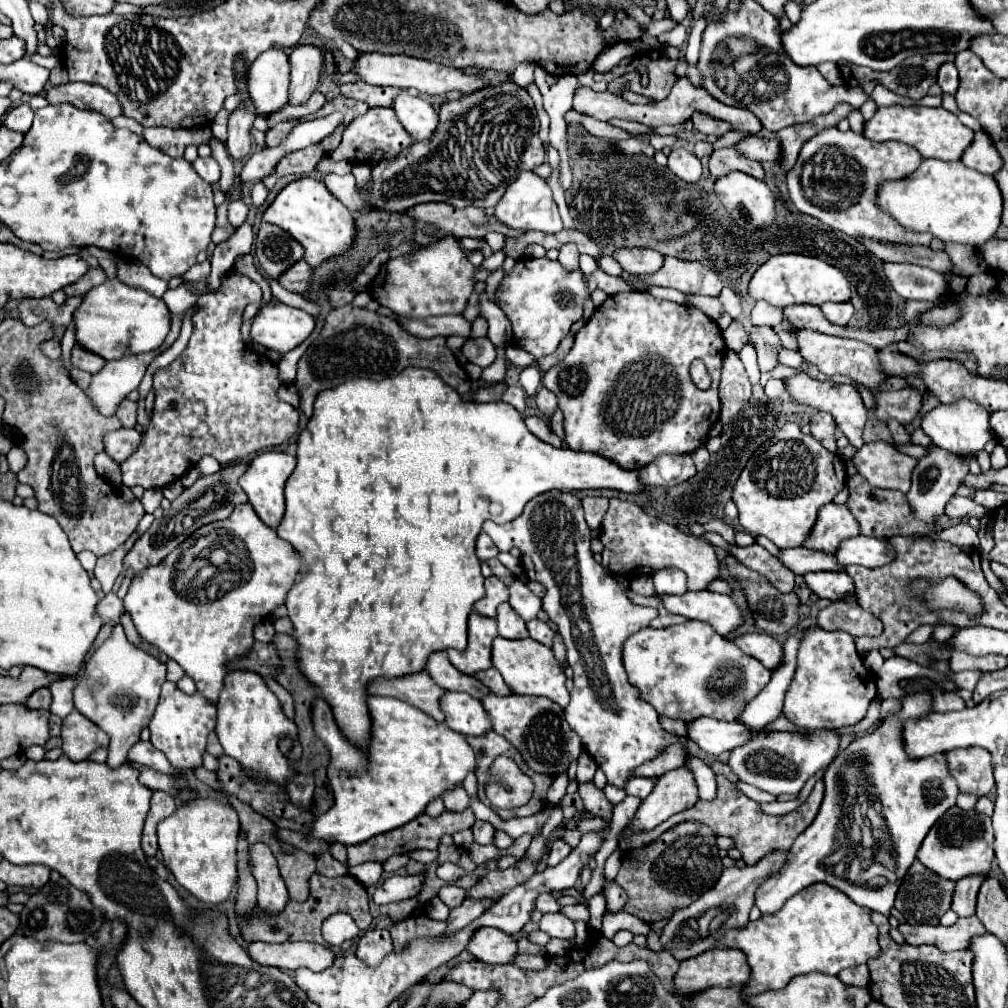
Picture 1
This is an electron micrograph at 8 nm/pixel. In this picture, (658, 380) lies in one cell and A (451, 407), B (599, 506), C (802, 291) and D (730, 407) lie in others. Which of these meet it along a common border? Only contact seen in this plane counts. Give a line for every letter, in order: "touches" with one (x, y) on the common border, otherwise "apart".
A: touches (602, 456)
B: apart
C: apart
D: touches (718, 384)

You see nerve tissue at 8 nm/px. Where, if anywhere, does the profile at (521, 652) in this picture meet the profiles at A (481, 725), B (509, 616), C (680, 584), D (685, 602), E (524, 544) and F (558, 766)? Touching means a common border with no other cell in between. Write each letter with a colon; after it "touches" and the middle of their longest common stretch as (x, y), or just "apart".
A: apart
B: touches (512, 639)
C: apart
D: apart
E: touches (569, 700)
F: touches (540, 695)

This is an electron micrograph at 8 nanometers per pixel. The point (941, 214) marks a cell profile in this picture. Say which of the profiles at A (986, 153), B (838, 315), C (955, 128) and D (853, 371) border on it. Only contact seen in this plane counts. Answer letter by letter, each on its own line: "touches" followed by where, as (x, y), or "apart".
A: touches (975, 169)
B: apart
C: touches (941, 160)
D: apart

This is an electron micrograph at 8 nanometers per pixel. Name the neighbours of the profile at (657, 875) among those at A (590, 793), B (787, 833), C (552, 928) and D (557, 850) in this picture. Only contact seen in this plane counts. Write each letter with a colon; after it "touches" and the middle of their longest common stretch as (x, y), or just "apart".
A: apart
B: touches (670, 828)
C: apart
D: apart

